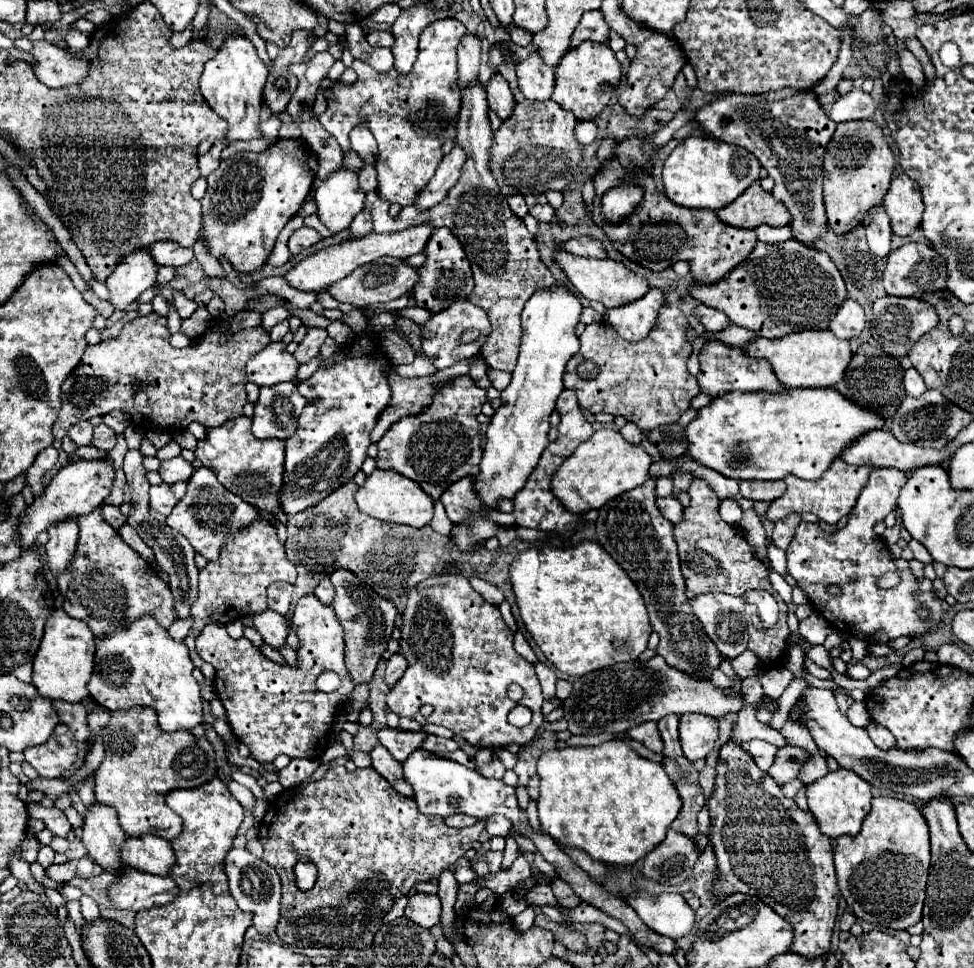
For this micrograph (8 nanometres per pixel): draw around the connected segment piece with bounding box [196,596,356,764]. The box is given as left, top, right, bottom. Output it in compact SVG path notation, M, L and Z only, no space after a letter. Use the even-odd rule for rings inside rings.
M304 596L294 608L292 622L300 638L300 648L296 650L298 666L269 660L248 638L230 638L226 626L220 624L208 624L196 638L200 658L216 668L214 688L226 708L234 736L250 748L250 754L260 764L270 764L280 754L320 758L328 748L332 726L356 686L344 666L344 632L332 606L322 604L316 596ZM324 670L334 670L342 676L342 686L334 694L324 694L316 688L316 678Z

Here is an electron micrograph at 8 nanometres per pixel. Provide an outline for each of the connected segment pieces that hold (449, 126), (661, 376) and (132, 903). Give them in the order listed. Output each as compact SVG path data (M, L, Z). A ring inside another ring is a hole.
M436 20L420 34L418 60L406 76L394 70L378 74L372 66L362 60L354 60L352 68L358 74L354 84L336 84L332 96L328 98L328 110L317 118L324 128L342 142L342 128L354 128L354 124L366 120L370 132L378 142L378 198L408 206L414 202L416 192L420 192L428 180L434 176L442 154L442 144L454 138L456 116L460 110L460 94L456 86L456 46L466 34L466 26L456 20ZM432 76L432 88L430 80ZM338 92L354 92L352 106L338 106Z
M670 304L662 306L656 328L642 342L622 340L616 334L616 330L612 330L612 326L608 326L606 322L588 324L580 336L580 350L566 364L564 388L576 392L580 408L590 410L592 414L608 412L612 416L626 416L630 422L636 422L638 428L644 432L650 432L652 428L658 428L662 424L674 424L680 418L680 414L688 410L690 400L696 394L700 394L696 378L690 376L686 370L686 360L692 352L692 344L684 336L686 324L686 316Z
M126 868L120 880L110 888L110 898L118 908L150 910L176 900L180 888L172 878L152 876L134 868Z

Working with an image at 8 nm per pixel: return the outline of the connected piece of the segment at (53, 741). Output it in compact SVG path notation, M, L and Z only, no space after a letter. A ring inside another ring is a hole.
M58 724L48 738L48 742L40 746L32 746L24 752L26 762L32 764L42 778L58 778L64 770L68 770L76 760L78 748L74 734L68 726Z

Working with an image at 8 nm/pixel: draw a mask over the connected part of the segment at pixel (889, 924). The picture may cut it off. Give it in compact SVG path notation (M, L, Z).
M872 798L872 810L864 818L862 830L856 836L840 836L834 840L834 866L840 892L848 908L856 914L856 918L894 930L910 928L922 918L922 904L926 896L926 880L930 870L928 824L924 822L922 808L902 798Z

